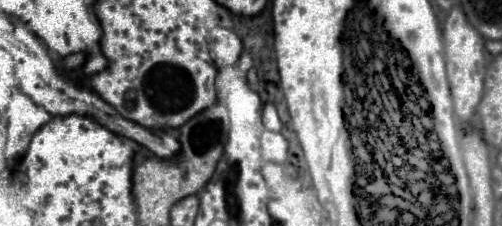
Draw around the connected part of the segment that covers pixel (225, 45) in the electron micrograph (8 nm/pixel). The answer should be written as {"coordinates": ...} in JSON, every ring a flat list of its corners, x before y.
{"coordinates":[[224,28,212,30,212,56,218,68,238,62,242,54,242,42,238,40,238,36,234,40,234,36,236,36,234,32]]}

